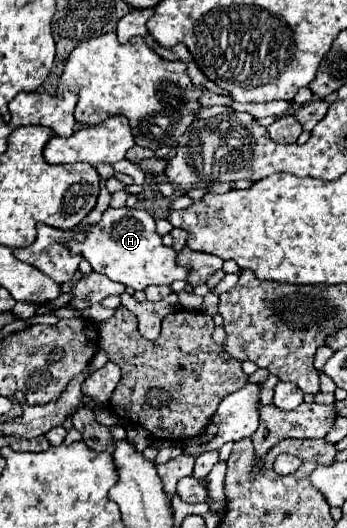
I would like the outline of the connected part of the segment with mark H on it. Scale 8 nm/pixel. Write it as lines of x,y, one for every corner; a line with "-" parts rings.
108,208
98,224
86,226
84,236
70,238
66,244
72,252
80,252
96,272
134,290
144,290
150,284
172,284
174,280
186,280
190,274
188,268
176,264
176,252
162,244
154,218
140,208

